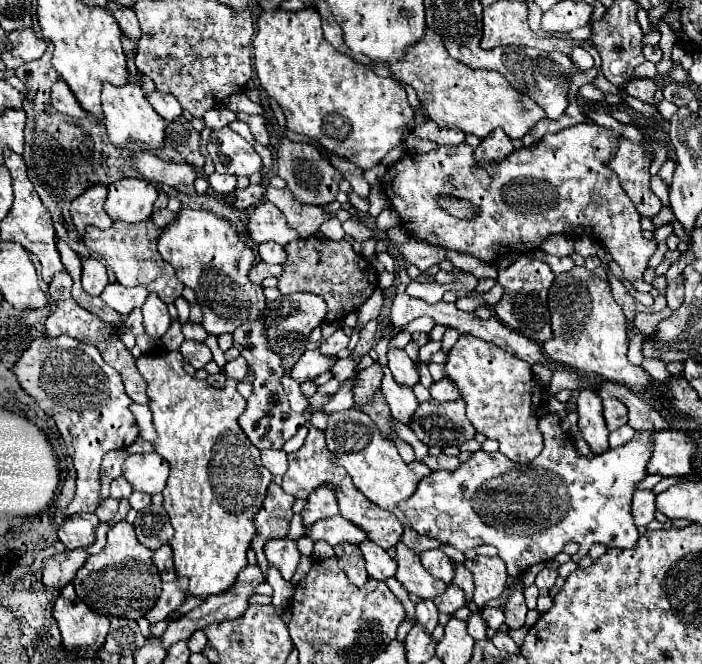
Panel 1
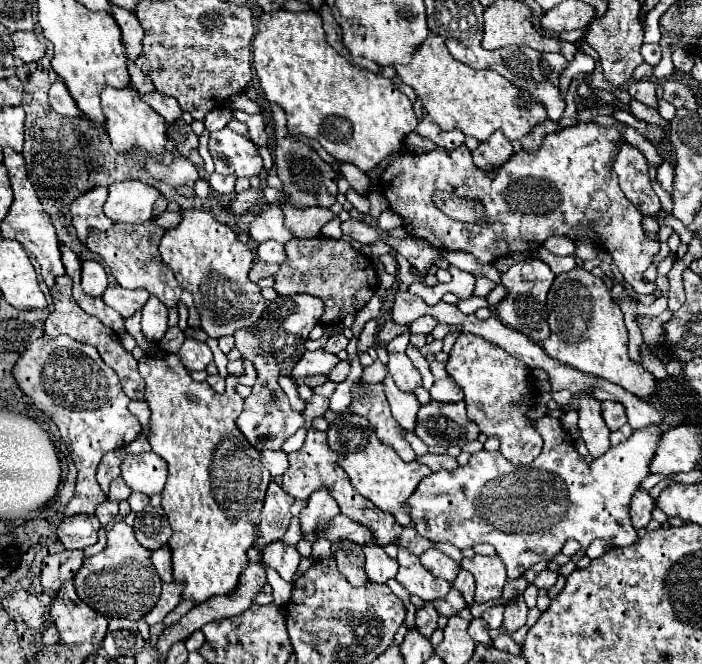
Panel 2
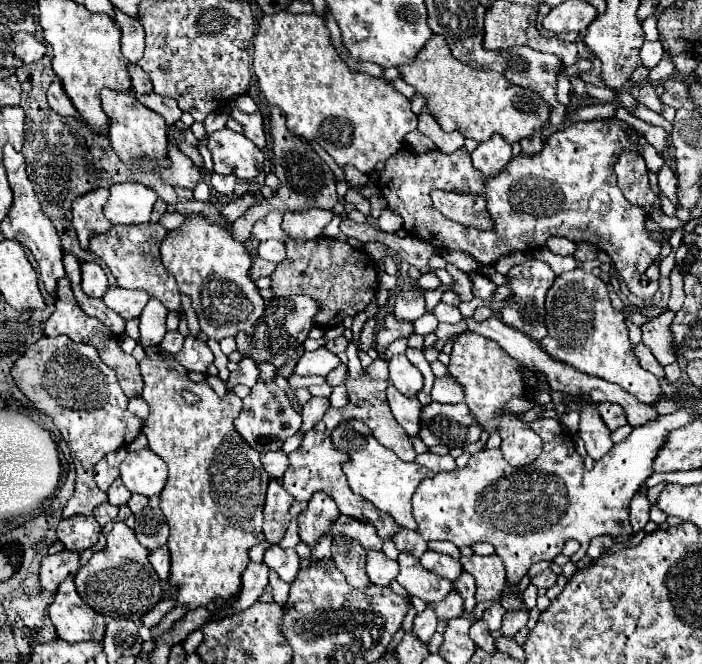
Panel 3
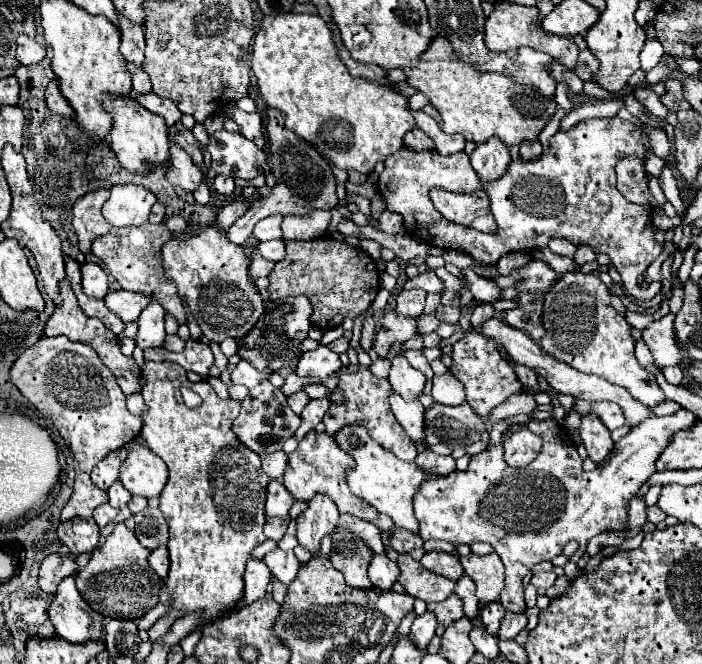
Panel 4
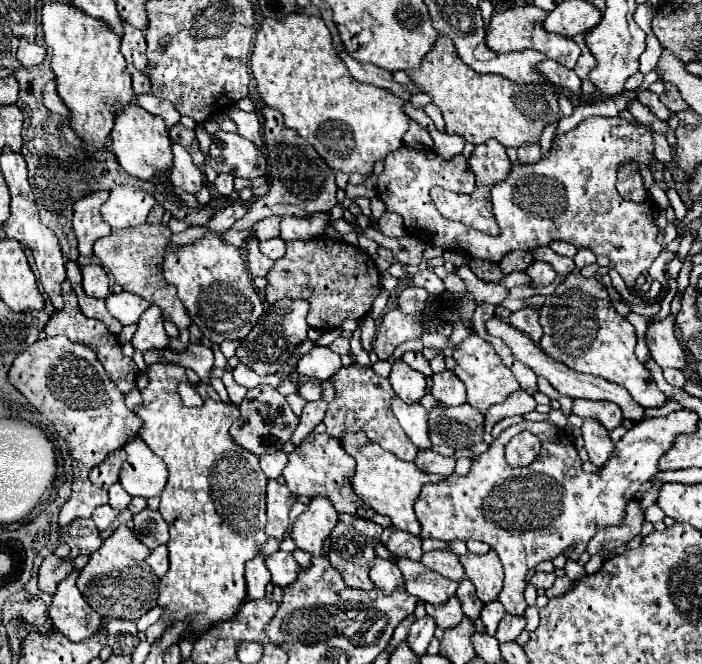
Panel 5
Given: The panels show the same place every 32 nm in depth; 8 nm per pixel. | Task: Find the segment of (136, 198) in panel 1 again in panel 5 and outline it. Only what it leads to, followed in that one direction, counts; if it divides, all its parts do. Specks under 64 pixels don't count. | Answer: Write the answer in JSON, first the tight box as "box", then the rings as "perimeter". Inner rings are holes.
{"box":[102,186,154,230],"perimeter":[[[116,186],[102,206],[102,218],[116,230],[136,228],[146,222],[154,204],[152,194],[136,186]]]}

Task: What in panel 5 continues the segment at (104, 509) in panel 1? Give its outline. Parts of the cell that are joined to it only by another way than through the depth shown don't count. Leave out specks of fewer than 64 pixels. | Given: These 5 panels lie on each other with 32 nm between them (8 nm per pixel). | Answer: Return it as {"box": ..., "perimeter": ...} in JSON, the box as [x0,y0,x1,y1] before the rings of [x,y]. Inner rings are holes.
{"box":[92,504,118,530],"perimeter":[[[104,504],[104,506],[100,506],[100,508],[94,510],[92,520],[94,520],[94,524],[98,526],[98,530],[106,530],[106,528],[114,522],[116,516],[118,516],[118,512],[114,512],[114,510],[110,508],[110,504]]]}

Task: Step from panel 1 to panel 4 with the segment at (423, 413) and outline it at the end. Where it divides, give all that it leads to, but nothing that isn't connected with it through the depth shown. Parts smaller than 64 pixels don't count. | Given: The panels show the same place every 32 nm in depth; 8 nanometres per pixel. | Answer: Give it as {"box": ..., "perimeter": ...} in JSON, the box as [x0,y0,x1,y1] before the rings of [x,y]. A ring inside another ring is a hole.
{"box":[426,402,484,448],"perimeter":[[[464,402],[460,406],[434,404],[426,410],[426,442],[466,448],[480,440],[484,432],[482,418]]]}

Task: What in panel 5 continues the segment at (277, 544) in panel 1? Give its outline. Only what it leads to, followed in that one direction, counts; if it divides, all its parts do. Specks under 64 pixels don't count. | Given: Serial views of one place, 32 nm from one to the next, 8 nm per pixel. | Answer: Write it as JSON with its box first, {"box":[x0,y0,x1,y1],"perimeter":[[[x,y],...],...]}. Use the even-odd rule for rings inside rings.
{"box":[266,550,300,588],"perimeter":[[[282,550],[270,554],[266,558],[266,566],[272,572],[272,586],[280,586],[280,588],[292,584],[298,578],[298,570],[300,570],[292,554]]]}

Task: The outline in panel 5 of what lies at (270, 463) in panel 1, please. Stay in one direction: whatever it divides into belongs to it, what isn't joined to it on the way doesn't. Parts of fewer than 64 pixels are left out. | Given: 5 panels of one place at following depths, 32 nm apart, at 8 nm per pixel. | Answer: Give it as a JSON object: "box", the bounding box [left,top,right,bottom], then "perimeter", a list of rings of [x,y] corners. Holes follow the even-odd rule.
{"box":[258,450,288,478],"perimeter":[[[278,450],[274,454],[262,454],[258,460],[260,460],[262,472],[268,478],[278,478],[278,476],[282,476],[282,470],[284,470],[284,466],[288,462],[288,456],[282,450]]]}

